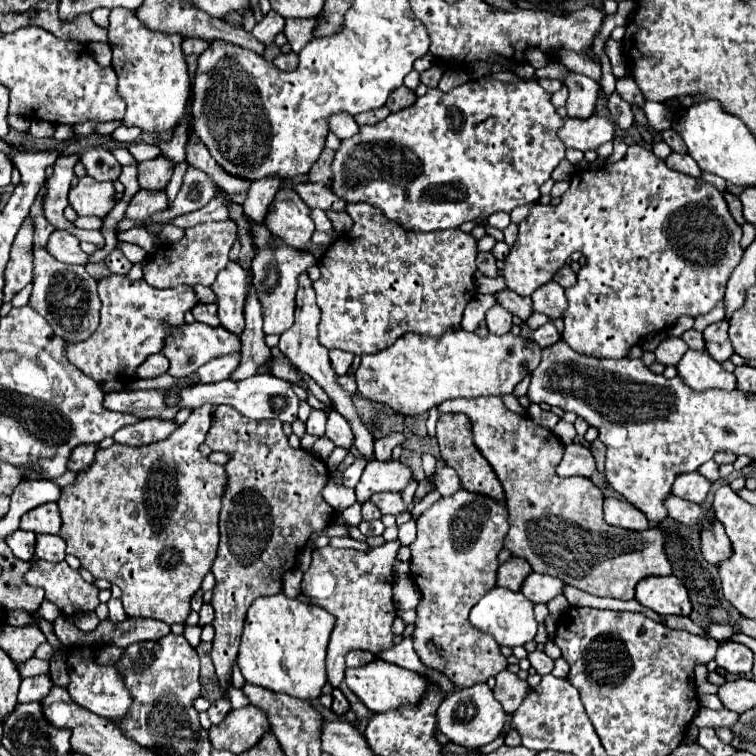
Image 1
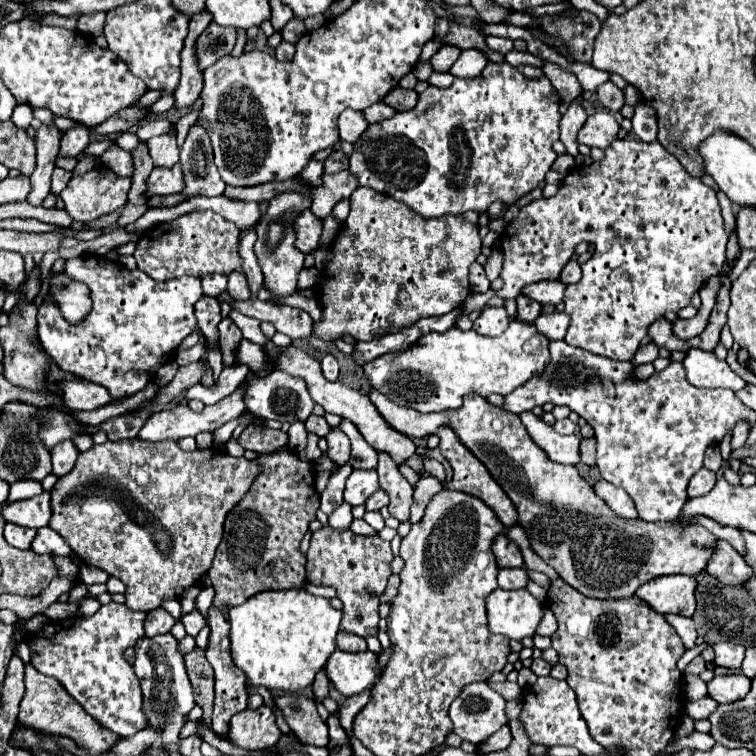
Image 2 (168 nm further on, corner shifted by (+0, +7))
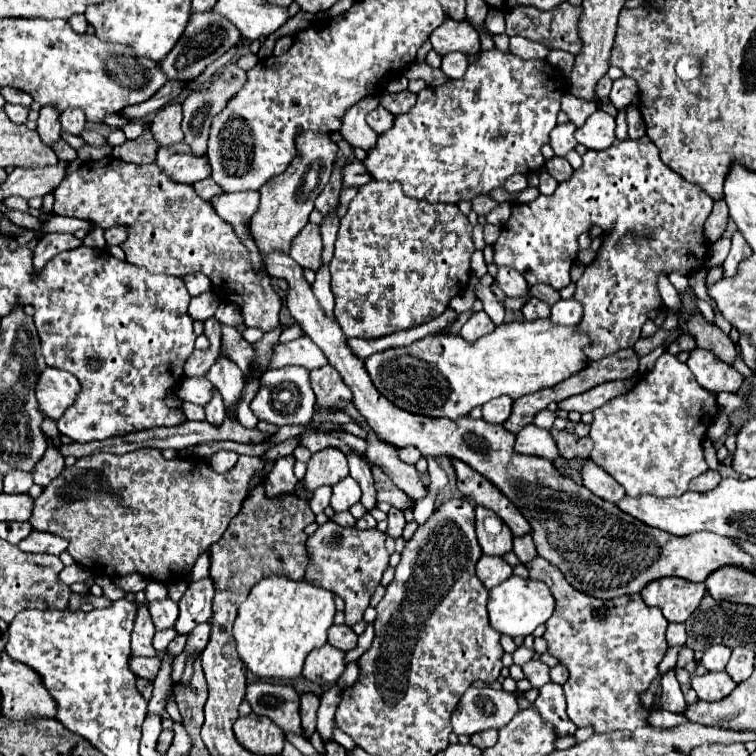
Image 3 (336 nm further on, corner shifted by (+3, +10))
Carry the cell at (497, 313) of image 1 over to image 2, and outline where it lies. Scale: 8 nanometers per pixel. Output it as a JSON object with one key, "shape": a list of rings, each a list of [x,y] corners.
{"shape":[[[492,307],[492,309],[484,309],[480,313],[480,317],[474,321],[472,329],[480,335],[486,337],[494,337],[494,335],[502,335],[504,329],[508,327],[510,319],[504,307]]]}

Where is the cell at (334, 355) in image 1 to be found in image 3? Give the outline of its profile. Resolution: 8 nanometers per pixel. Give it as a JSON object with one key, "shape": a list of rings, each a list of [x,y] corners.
{"shape":[[[329,364],[311,372],[311,388],[317,396],[317,406],[327,412],[333,412],[333,408],[351,400],[351,390],[345,386],[343,378],[339,378],[339,372]]]}

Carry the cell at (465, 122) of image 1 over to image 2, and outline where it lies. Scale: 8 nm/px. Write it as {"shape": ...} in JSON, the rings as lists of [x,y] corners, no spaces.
{"shape":[[[488,61],[488,65],[484,67],[484,71],[480,73],[480,77],[474,79],[454,79],[454,83],[448,89],[438,89],[438,87],[428,87],[424,93],[420,93],[418,97],[418,105],[412,111],[404,111],[404,113],[396,113],[392,119],[386,119],[382,123],[374,123],[368,127],[368,131],[362,135],[362,139],[358,143],[354,143],[354,153],[350,155],[350,167],[348,171],[352,175],[358,177],[360,185],[364,187],[372,187],[374,191],[380,191],[384,195],[390,195],[402,203],[406,203],[410,209],[414,209],[416,213],[420,213],[422,217],[442,217],[446,213],[452,215],[462,215],[466,211],[486,211],[488,205],[492,201],[502,201],[512,205],[514,201],[518,201],[522,195],[530,193],[532,189],[536,189],[542,181],[544,175],[550,171],[556,153],[552,149],[552,143],[558,139],[560,131],[558,131],[558,123],[560,123],[560,95],[556,93],[556,89],[552,87],[548,77],[538,77],[538,79],[528,79],[524,77],[516,67],[508,65],[508,63],[492,63]]]}

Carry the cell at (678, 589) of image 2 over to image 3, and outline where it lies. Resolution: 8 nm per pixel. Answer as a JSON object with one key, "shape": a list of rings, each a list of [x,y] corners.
{"shape":[[[659,578],[641,590],[647,606],[655,606],[669,622],[685,622],[699,606],[707,586],[683,578]]]}

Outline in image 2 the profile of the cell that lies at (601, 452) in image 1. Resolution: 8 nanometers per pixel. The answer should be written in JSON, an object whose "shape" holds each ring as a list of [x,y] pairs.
{"shape":[[[594,439],[580,441],[580,459],[586,465],[596,465],[596,441]]]}

